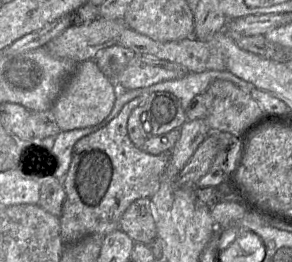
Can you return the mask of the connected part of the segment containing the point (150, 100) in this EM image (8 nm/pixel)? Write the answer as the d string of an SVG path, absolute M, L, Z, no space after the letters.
M154 92L147 96L140 117L142 131L147 137L180 129L187 121L186 111L178 98L169 92Z

